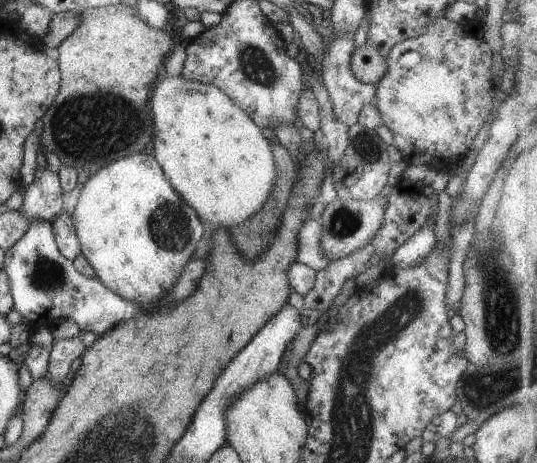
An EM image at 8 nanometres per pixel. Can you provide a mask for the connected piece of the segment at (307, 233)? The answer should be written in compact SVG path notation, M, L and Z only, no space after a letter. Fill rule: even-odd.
M308 217L297 230L297 251L295 261L309 266L312 270L319 271L327 267L330 262L323 257L319 245L320 221Z

